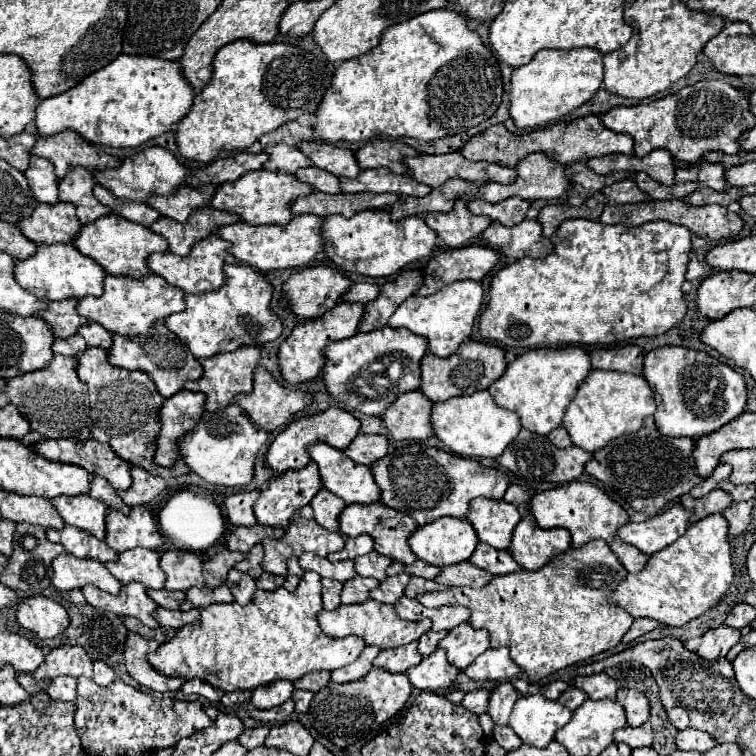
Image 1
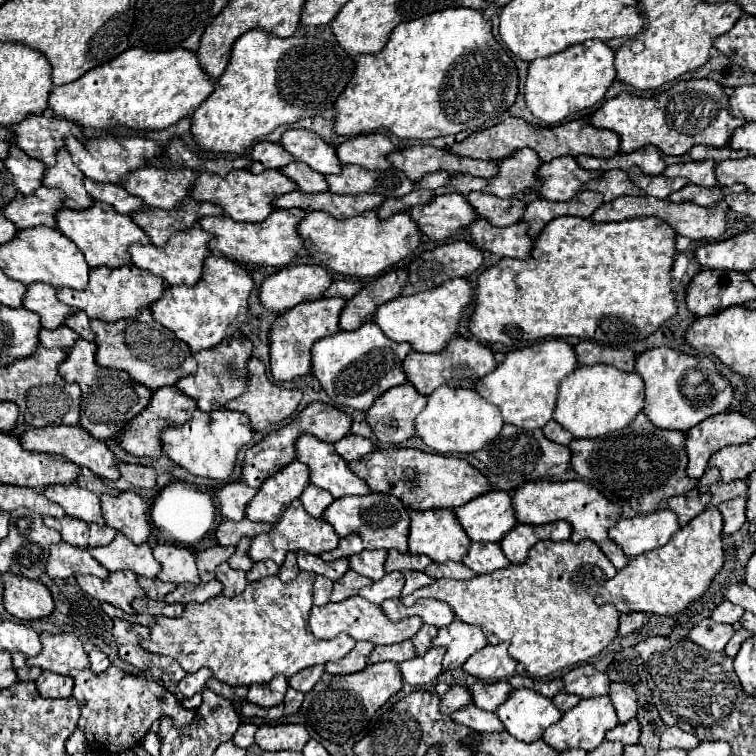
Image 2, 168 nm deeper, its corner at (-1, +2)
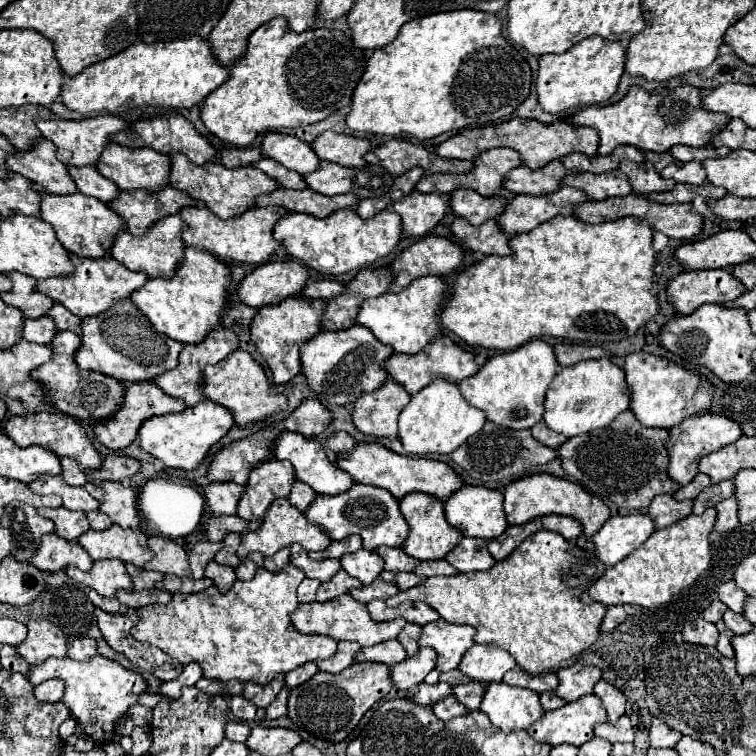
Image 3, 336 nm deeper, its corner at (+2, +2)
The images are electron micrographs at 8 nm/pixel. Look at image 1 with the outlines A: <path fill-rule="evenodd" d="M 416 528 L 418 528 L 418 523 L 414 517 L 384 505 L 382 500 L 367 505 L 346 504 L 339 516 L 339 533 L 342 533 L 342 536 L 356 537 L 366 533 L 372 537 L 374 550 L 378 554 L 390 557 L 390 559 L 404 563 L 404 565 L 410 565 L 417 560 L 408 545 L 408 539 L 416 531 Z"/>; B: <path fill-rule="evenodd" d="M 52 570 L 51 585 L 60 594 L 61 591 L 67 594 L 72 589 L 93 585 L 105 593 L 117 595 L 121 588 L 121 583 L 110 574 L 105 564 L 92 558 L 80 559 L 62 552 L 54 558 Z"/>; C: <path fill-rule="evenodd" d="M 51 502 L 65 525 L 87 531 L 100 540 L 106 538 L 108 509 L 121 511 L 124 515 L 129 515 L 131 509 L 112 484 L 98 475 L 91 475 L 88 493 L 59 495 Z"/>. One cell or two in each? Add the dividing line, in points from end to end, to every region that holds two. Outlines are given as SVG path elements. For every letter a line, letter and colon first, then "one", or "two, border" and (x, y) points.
A: one
B: one
C: two, border (86, 493), (101, 500), (109, 508)

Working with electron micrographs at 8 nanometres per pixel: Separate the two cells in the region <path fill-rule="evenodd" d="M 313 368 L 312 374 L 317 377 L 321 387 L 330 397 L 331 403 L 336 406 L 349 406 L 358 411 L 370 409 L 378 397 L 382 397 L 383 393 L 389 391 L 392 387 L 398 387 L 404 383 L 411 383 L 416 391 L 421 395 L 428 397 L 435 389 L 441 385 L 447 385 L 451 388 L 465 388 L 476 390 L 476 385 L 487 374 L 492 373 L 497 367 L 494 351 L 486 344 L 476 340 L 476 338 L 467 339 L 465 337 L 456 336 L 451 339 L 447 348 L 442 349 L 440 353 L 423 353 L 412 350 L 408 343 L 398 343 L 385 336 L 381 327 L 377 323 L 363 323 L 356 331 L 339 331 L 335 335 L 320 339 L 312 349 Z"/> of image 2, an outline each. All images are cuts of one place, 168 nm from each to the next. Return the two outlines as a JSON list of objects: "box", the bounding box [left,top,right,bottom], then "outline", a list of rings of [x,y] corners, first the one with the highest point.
[{"box":[312,323,411,412],"outline":[[[363,323],[356,331],[341,330],[335,335],[319,340],[312,349],[312,374],[321,383],[321,387],[323,387],[327,396],[330,397],[331,403],[338,407],[344,405],[366,412],[375,404],[378,397],[382,397],[383,393],[386,393],[392,387],[408,383],[407,375],[403,371],[403,361],[411,351],[410,344],[398,343],[385,336],[385,333],[383,333],[377,323]]]},{"box":[403,336,497,397],"outline":[[[456,336],[440,353],[423,353],[412,350],[403,361],[403,371],[405,371],[408,382],[415,387],[415,390],[428,397],[441,385],[476,390],[479,381],[487,374],[492,373],[497,364],[494,351],[488,345],[482,344],[476,338],[467,339]]]}]

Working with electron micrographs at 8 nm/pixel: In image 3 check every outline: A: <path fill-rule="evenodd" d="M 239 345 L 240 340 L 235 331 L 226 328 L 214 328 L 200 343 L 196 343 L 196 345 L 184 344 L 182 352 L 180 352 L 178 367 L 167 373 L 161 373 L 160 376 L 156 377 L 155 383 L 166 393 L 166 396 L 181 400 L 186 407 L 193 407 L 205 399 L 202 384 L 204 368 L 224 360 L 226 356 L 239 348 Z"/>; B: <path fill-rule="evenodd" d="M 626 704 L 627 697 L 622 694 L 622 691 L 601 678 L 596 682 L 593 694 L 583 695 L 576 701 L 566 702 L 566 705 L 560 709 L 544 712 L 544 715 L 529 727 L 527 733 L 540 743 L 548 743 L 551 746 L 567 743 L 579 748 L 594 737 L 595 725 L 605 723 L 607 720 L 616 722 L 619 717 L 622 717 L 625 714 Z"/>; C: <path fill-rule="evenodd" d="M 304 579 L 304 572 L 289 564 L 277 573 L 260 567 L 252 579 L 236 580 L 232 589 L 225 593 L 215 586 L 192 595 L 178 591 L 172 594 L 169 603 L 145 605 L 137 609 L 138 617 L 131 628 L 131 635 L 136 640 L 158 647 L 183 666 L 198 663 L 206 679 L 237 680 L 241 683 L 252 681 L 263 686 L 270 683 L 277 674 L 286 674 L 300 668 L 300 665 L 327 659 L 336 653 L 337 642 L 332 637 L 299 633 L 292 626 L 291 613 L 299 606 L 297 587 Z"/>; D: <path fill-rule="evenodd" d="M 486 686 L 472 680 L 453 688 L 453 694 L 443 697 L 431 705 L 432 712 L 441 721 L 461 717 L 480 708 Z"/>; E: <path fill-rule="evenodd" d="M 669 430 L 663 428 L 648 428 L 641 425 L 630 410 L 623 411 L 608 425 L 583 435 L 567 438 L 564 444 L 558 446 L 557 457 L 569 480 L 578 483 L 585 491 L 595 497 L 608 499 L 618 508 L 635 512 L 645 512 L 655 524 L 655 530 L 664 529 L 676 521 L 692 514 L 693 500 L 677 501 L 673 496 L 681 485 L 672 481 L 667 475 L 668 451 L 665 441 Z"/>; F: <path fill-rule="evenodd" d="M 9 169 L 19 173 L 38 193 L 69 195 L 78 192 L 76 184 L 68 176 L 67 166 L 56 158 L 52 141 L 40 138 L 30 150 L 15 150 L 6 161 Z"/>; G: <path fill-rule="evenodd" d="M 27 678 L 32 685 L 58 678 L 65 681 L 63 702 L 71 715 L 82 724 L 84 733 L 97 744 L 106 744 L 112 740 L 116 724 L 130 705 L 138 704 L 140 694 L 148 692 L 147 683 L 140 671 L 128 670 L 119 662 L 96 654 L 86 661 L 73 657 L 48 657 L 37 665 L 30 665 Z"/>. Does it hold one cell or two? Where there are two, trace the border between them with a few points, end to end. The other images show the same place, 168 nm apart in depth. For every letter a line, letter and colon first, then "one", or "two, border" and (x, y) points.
A: one
B: two, border (593, 694), (600, 699), (607, 719)
C: one
D: two, border (453, 694), (460, 703), (468, 712)
E: two, border (672, 495), (669, 493), (658, 494), (649, 503), (645, 511)
F: one
G: one

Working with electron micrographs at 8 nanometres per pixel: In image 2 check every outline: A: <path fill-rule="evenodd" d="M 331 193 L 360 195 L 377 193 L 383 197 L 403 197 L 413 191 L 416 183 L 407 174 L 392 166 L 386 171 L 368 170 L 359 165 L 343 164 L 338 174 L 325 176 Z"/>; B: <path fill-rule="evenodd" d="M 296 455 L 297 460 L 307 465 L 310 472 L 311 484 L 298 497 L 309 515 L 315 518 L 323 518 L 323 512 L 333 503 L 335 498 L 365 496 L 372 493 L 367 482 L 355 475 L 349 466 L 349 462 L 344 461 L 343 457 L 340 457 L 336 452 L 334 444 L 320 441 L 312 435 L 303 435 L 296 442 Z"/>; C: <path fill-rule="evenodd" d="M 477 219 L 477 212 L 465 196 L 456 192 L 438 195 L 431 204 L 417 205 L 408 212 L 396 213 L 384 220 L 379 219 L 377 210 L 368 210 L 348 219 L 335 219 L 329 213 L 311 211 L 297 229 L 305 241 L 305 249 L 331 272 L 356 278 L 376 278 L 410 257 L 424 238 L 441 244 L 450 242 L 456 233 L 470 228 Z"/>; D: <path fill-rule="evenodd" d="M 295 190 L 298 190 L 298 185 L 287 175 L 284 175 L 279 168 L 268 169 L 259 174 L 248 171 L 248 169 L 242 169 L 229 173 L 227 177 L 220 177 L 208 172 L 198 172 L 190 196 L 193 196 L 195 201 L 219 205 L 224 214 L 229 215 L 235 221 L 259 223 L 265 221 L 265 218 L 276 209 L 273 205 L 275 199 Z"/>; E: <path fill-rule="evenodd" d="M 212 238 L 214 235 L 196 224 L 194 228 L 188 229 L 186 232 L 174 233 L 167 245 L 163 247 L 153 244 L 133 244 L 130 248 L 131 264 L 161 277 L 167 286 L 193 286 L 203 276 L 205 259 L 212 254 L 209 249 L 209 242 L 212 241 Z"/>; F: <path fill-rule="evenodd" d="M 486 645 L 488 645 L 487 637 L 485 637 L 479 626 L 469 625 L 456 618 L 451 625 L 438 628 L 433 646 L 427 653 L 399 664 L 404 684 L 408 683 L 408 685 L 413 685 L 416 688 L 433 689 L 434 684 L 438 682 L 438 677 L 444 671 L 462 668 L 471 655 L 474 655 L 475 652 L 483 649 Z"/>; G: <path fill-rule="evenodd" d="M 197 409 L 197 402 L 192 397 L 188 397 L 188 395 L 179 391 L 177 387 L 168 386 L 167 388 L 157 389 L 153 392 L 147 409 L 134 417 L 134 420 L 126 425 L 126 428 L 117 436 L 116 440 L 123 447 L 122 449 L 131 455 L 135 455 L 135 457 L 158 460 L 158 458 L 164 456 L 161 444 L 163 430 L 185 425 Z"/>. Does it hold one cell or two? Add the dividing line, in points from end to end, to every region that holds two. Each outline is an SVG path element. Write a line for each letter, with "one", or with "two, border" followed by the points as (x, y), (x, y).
A: one
B: two, border (311, 484), (327, 490), (336, 497)
C: two, border (408, 211), (417, 225), (423, 238)
D: one
E: one
F: two, border (433, 646), (441, 645), (445, 649), (441, 661), (444, 670)
G: one

